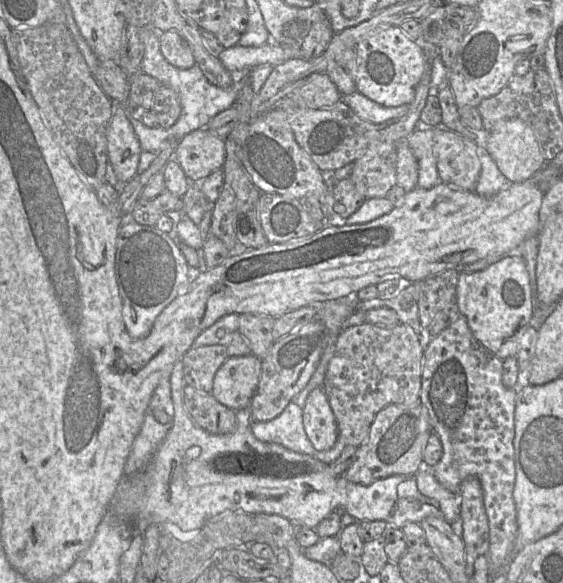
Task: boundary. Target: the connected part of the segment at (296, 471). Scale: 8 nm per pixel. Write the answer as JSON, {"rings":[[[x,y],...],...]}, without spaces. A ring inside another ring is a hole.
{"rings":[[[182,359],[177,360],[173,367],[172,371],[169,374],[169,383],[170,383],[170,392],[171,392],[171,400],[174,409],[174,417],[172,421],[172,427],[170,428],[168,434],[165,439],[155,452],[152,460],[147,465],[147,467],[140,473],[136,474],[133,477],[124,477],[121,479],[117,492],[113,498],[111,503],[111,508],[113,508],[119,517],[126,519],[132,525],[132,538],[135,536],[142,536],[144,539],[146,528],[151,524],[156,524],[160,528],[164,528],[165,521],[172,521],[177,524],[182,530],[188,531],[192,529],[200,529],[206,521],[213,518],[215,515],[221,514],[224,511],[235,511],[238,509],[242,509],[247,514],[258,514],[258,513],[266,513],[266,514],[277,514],[282,517],[289,519],[292,523],[300,523],[309,528],[315,529],[317,525],[337,508],[345,509],[351,516],[353,516],[358,522],[359,521],[377,521],[382,520],[385,521],[389,527],[398,527],[402,528],[407,523],[420,523],[423,519],[427,517],[436,517],[440,518],[448,523],[453,523],[454,521],[461,519],[461,497],[459,494],[453,493],[443,487],[435,475],[430,471],[421,472],[416,471],[413,474],[398,474],[388,476],[382,479],[378,479],[371,483],[370,485],[362,485],[353,483],[345,478],[344,475],[332,476],[327,472],[328,464],[321,462],[320,460],[303,453],[297,453],[291,451],[282,445],[277,443],[268,443],[262,442],[258,440],[252,433],[252,423],[254,422],[250,413],[249,408],[240,409],[235,411],[237,417],[237,425],[236,429],[229,433],[223,435],[210,434],[198,427],[192,419],[187,414],[184,404],[183,404],[183,388],[185,386],[183,379],[183,364]]]}

